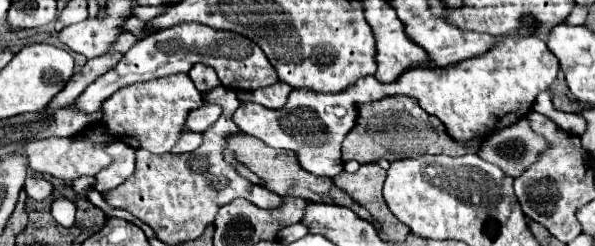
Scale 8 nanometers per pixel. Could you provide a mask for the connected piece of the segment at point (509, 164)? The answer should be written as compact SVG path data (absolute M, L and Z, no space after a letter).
M520 119L514 125L492 133L480 145L478 157L498 165L508 177L518 177L528 165L538 159L544 147L546 141L530 129L530 123L526 119Z

